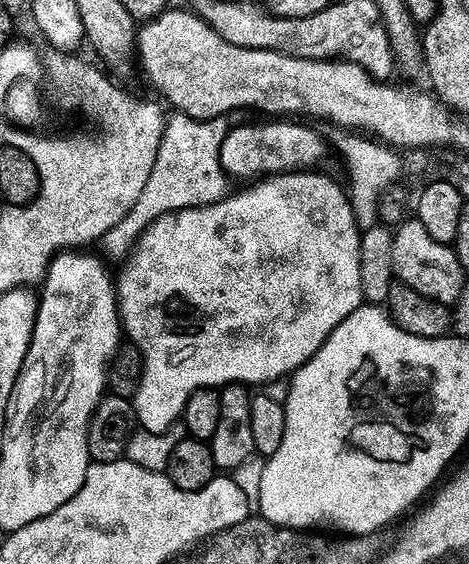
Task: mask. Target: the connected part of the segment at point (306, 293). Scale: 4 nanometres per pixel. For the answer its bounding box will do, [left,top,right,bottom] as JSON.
[114,170,364,433]

